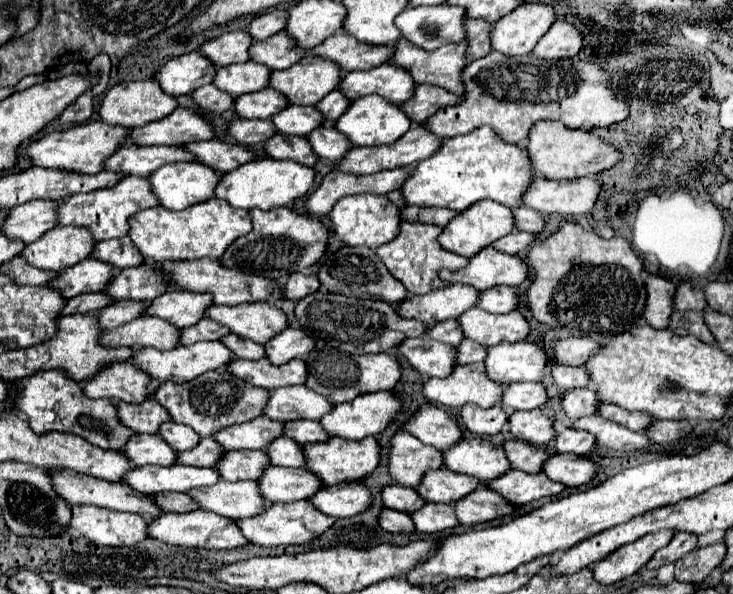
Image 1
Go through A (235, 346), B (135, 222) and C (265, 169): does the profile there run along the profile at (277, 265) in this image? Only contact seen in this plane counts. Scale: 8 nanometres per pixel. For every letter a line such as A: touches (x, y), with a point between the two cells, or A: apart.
A: apart
B: touches (240, 236)
C: touches (270, 208)

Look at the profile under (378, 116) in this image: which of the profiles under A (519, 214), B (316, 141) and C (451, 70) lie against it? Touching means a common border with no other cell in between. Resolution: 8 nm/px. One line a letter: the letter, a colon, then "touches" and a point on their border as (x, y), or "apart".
A: apart
B: touches (343, 134)
C: apart

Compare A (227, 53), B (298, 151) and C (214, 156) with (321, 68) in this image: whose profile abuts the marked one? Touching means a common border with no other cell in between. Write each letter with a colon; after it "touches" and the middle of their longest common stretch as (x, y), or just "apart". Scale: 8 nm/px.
A: apart
B: apart
C: apart

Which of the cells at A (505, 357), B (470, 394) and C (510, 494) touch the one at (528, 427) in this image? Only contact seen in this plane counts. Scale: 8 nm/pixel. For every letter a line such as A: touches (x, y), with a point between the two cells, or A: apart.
A: apart
B: apart
C: apart

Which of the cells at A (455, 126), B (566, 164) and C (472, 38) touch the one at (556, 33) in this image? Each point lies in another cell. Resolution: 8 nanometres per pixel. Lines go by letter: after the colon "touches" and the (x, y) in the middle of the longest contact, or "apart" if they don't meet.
A: touches (551, 59)
B: apart
C: apart

